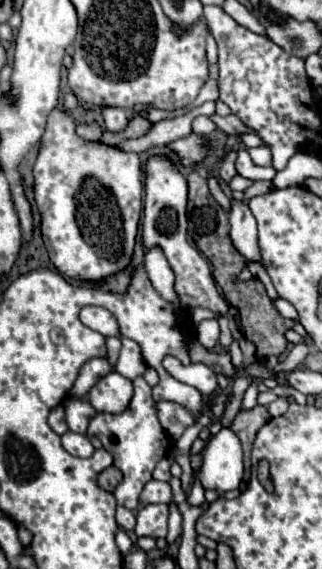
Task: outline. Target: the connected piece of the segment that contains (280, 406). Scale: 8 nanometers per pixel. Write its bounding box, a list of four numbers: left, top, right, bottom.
[268,398,288,418]

